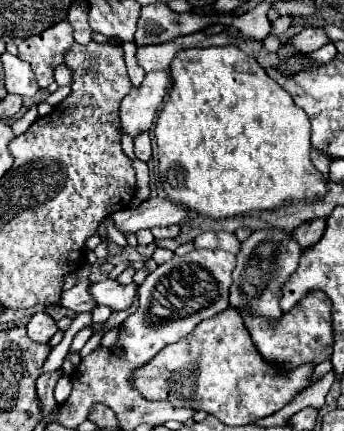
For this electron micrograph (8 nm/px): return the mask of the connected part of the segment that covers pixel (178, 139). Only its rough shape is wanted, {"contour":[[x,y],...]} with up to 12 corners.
{"contour":[[237,45],[177,51],[155,123],[211,219],[327,191],[309,117]]}

